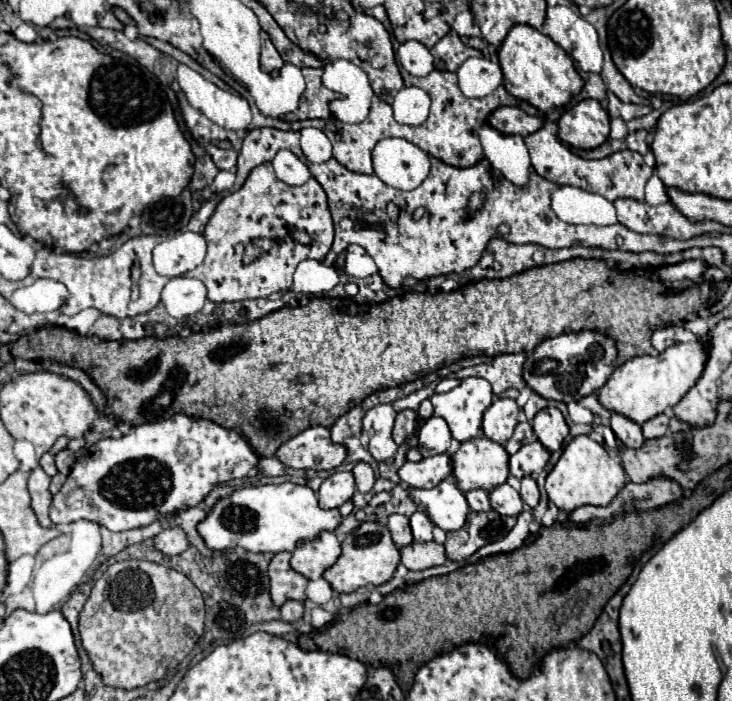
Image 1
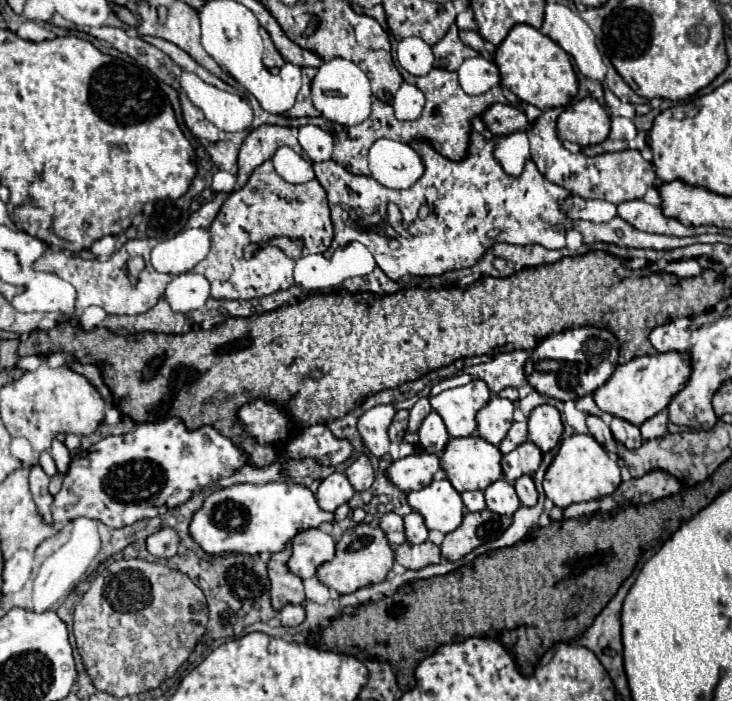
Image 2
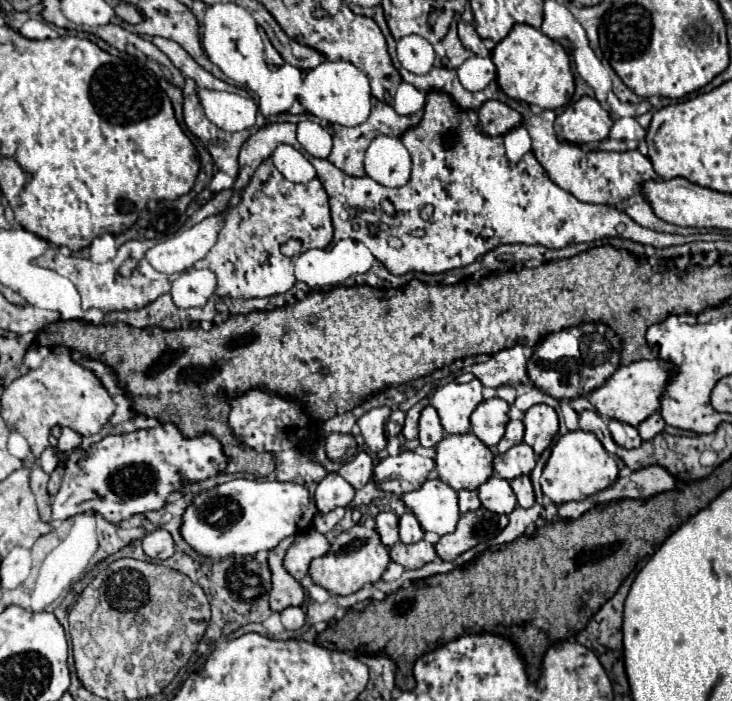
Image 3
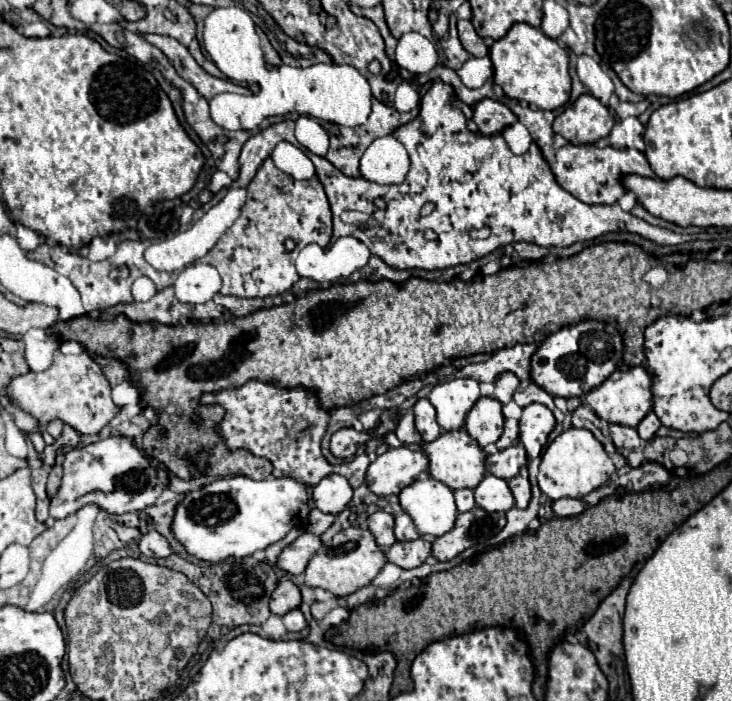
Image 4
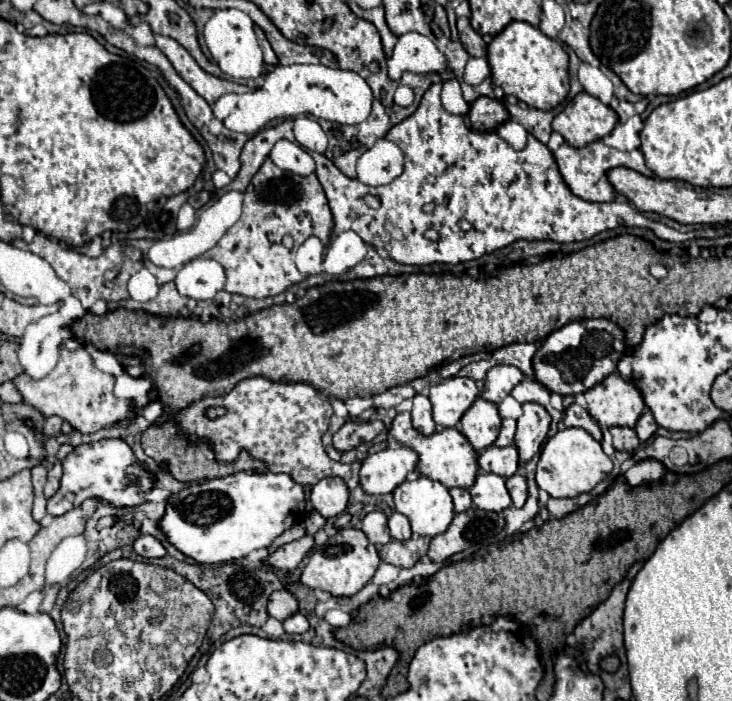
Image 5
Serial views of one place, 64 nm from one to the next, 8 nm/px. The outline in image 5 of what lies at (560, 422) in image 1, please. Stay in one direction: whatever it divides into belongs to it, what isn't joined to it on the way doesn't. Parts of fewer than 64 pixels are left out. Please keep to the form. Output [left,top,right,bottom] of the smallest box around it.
[516,404,552,464]

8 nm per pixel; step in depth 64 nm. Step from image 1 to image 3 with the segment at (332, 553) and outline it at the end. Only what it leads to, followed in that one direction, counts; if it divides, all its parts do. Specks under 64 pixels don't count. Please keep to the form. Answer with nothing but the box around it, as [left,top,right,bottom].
[284,530,330,580]

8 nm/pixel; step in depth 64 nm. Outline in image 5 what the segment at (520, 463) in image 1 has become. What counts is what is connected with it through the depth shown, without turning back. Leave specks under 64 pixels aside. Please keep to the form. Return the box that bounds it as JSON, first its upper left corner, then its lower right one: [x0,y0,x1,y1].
[478,444,520,478]

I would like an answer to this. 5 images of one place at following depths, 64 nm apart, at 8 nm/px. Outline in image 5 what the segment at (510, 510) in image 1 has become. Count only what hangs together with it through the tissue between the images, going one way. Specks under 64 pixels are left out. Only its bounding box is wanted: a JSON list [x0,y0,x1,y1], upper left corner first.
[470,472,512,512]

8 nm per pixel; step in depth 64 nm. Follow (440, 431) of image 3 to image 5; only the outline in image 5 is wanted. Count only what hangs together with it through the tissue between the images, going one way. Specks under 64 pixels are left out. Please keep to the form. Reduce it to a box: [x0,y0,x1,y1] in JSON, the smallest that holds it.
[412,394,436,436]

